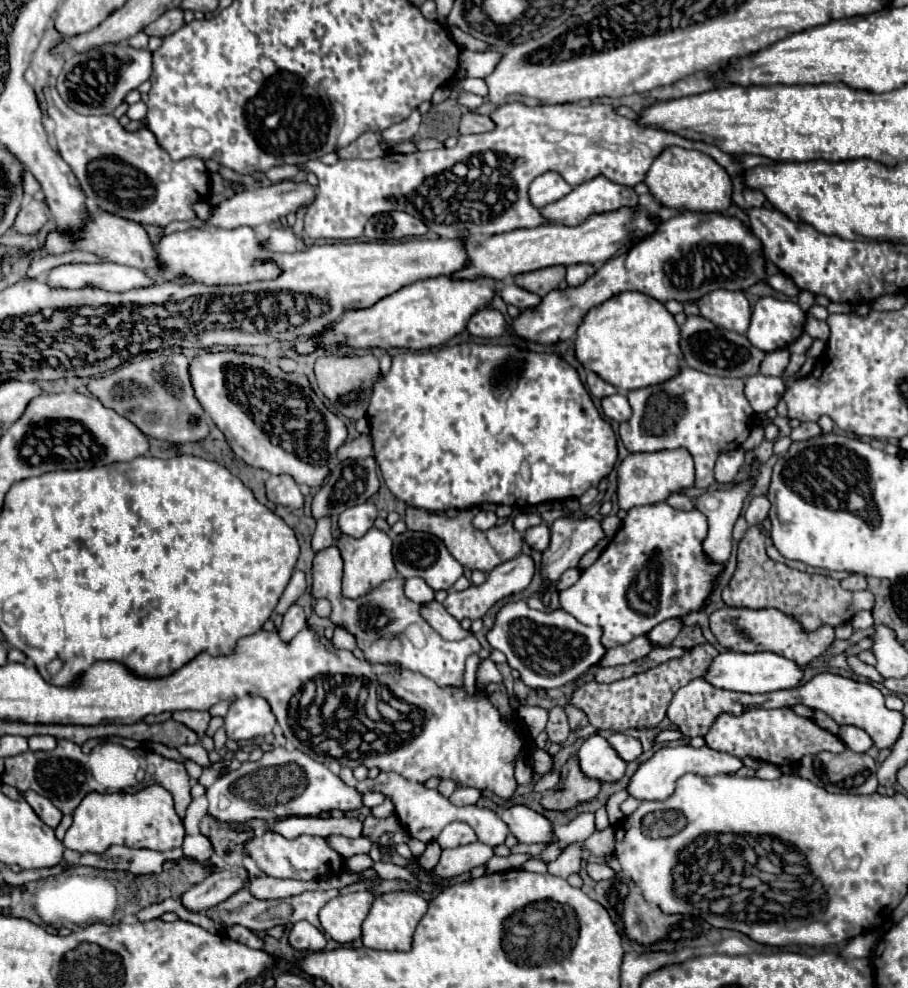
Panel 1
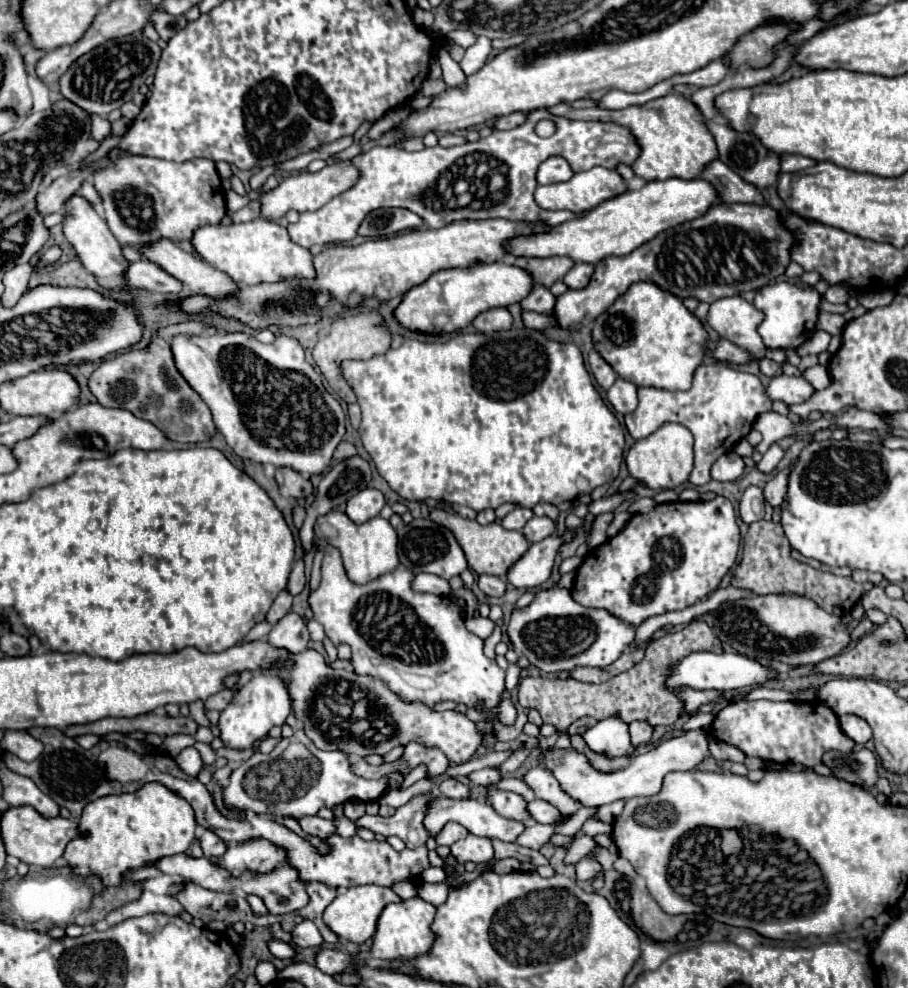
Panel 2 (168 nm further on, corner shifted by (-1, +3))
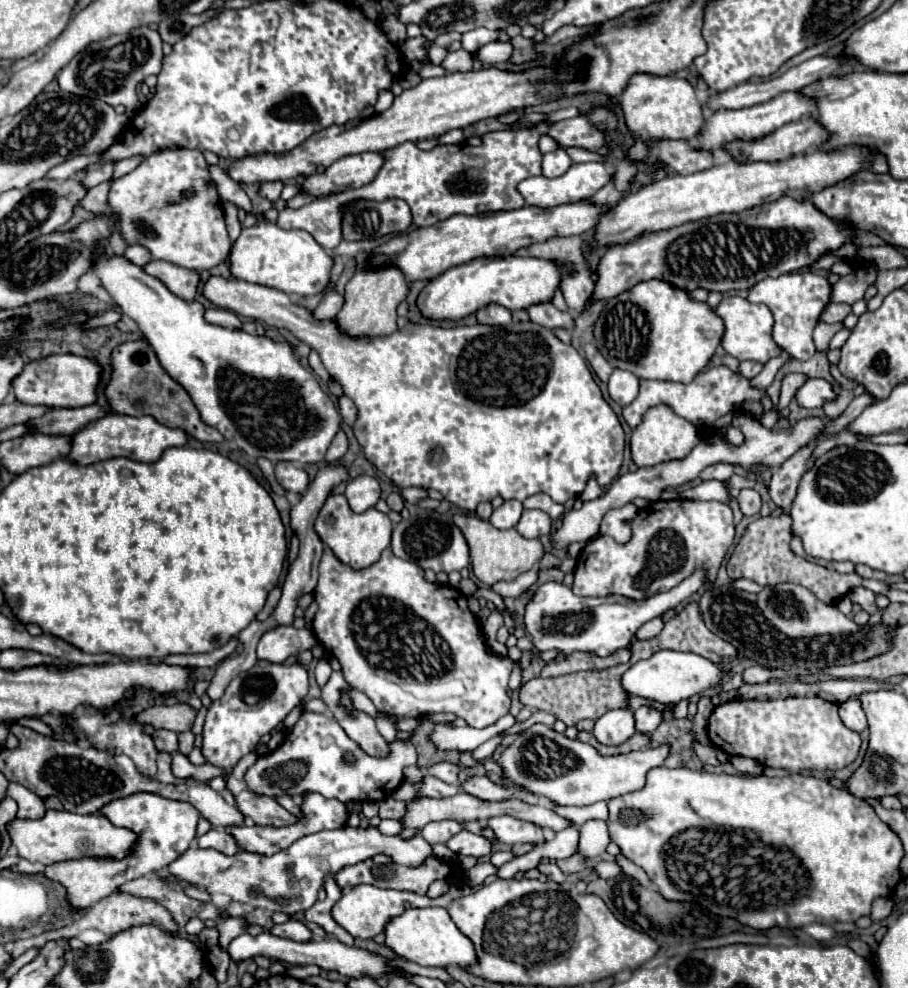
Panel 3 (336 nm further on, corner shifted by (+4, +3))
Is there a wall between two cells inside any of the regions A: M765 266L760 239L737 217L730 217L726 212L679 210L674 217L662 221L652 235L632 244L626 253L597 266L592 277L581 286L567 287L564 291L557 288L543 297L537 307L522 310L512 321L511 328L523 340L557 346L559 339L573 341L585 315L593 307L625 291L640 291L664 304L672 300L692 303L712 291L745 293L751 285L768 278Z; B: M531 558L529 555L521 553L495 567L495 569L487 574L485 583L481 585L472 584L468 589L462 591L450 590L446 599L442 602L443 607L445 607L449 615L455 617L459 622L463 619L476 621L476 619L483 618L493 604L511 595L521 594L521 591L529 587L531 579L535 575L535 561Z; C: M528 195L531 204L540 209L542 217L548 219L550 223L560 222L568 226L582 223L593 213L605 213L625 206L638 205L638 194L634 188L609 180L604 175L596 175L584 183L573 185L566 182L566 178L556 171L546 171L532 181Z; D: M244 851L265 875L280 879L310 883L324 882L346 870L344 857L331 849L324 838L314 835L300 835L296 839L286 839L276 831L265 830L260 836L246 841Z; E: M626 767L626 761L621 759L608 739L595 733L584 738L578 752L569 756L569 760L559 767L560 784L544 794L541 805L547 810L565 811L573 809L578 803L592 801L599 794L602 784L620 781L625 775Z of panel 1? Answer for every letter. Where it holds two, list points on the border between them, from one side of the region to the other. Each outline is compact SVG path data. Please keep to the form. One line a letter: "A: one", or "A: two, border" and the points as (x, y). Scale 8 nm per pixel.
A: one
B: one
C: two, border (573, 185), (569, 192), (556, 200), (548, 202), (540, 209)
D: one
E: two, border (577, 753), (580, 768), (588, 776), (596, 778), (601, 784)

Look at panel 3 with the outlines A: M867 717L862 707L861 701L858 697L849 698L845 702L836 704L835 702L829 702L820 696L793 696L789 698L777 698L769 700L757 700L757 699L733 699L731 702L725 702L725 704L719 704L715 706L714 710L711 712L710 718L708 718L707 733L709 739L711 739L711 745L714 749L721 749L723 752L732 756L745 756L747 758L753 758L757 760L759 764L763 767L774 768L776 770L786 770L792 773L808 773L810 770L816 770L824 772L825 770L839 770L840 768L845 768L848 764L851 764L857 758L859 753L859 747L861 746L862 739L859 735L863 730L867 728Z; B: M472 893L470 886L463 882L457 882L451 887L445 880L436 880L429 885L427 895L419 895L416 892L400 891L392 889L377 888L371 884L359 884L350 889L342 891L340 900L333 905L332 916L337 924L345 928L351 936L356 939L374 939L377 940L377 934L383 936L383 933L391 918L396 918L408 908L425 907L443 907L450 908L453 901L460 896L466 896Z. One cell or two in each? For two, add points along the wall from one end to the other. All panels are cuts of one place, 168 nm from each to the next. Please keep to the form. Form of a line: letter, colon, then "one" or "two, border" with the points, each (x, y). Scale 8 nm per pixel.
A: two, border (838, 705), (837, 713), (840, 720), (847, 727), (860, 732)
B: two, border (450, 887), (438, 897), (431, 898), (426, 895)

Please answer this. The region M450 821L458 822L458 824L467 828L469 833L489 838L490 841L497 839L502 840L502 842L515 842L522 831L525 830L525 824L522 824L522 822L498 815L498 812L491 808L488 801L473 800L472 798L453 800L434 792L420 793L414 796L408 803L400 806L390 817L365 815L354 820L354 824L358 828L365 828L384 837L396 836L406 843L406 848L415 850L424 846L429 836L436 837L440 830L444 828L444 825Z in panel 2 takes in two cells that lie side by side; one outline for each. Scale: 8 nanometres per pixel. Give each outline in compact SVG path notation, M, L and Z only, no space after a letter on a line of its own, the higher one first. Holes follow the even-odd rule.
M420 793L408 803L400 806L390 817L365 815L354 820L355 826L365 828L384 837L396 836L406 843L406 848L415 850L424 846L428 831L423 826L423 818L429 803L436 793Z
M436 794L429 803L423 818L425 830L428 831L429 836L436 837L440 833L440 830L444 828L444 825L450 821L458 822L458 824L467 828L469 833L489 838L490 841L497 839L502 840L502 842L515 842L518 836L522 834L522 831L525 830L525 824L522 824L522 822L498 815L498 812L495 812L494 808L491 808L491 804L488 801L473 800L472 798L453 800L445 798L441 794Z

